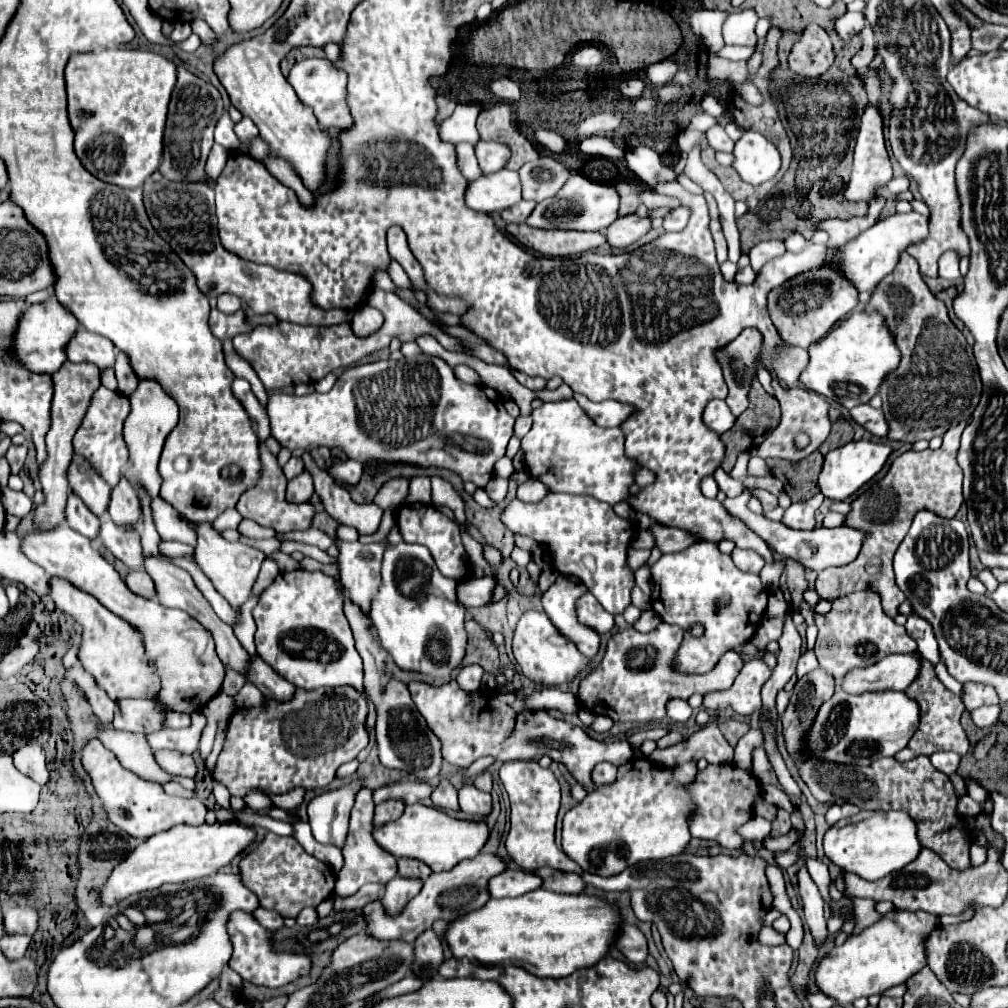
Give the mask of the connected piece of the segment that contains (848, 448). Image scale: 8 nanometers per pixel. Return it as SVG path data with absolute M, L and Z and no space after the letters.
M852 441L844 447L832 449L826 457L824 457L824 467L818 479L820 491L824 493L824 497L828 499L836 499L836 501L844 501L850 495L854 495L862 485L866 485L870 479L874 479L884 463L888 461L888 457L892 455L892 445L888 443L874 443L874 441Z

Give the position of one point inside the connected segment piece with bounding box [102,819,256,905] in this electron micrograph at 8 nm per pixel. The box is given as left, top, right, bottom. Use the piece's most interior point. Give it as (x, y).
(185, 852)

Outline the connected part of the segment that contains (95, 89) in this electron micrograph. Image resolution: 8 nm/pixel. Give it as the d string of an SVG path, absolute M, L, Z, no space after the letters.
M104 49L98 53L74 53L66 65L68 119L76 133L74 147L82 165L100 181L124 189L142 187L158 169L168 103L176 85L176 65L152 51Z

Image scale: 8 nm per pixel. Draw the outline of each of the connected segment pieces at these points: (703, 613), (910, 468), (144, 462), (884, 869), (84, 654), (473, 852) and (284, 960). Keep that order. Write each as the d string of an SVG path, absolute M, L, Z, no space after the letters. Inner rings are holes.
M698 541L680 553L664 553L652 565L652 579L654 579L652 609L660 615L664 623L678 625L684 629L682 645L672 661L672 667L680 673L708 673L710 669L714 669L714 665L726 651L748 643L754 637L768 605L768 587L760 581L760 575L740 571L732 563L730 555L720 553L718 545L712 541ZM694 625L704 627L704 633L700 637L690 633Z
M960 421L946 431L944 443L938 451L908 451L894 459L890 471L884 479L874 483L866 493L862 493L852 503L852 513L846 519L846 525L854 525L854 529L866 529L872 535L866 541L864 553L870 555L870 565L846 565L846 567L832 567L818 575L816 591L822 599L838 599L852 591L870 589L880 595L882 607L888 617L898 615L898 605L906 601L904 593L898 589L892 571L892 557L898 549L900 541L906 537L910 523L918 511L932 511L940 517L952 519L960 505L962 505L962 469L958 469L956 453L960 445L960 435L968 421Z
M140 379L130 399L130 413L124 421L124 441L130 451L130 461L124 477L132 485L144 485L152 497L158 495L162 479L158 473L158 461L162 453L162 445L166 435L176 427L178 423L178 405L176 401L166 395L166 391L160 387L158 381L152 379Z
M860 811L854 817L838 821L824 835L824 851L828 859L840 869L858 873L868 881L882 879L888 873L906 867L918 857L920 849L922 845L916 835L916 823L904 811Z
M50 577L50 597L54 599L60 611L66 611L82 625L82 645L78 657L84 669L96 677L100 687L106 689L110 699L156 699L158 681L154 681L154 671L146 661L142 637L134 633L132 625L126 625L126 621L102 607L98 599L74 587L70 581L62 577Z
M414 803L404 809L404 815L386 825L386 829L374 829L376 843L394 857L412 857L426 863L432 871L450 871L456 863L476 857L490 837L490 827L478 821L454 819L436 807Z
M234 911L232 917L230 917L228 933L230 933L232 945L234 945L234 953L232 953L232 959L230 959L230 969L234 969L248 983L276 989L276 987L282 987L286 983L296 981L298 977L308 975L310 969L312 969L310 957L298 955L298 953L278 951L274 947L272 933L268 929L264 929L250 913Z

